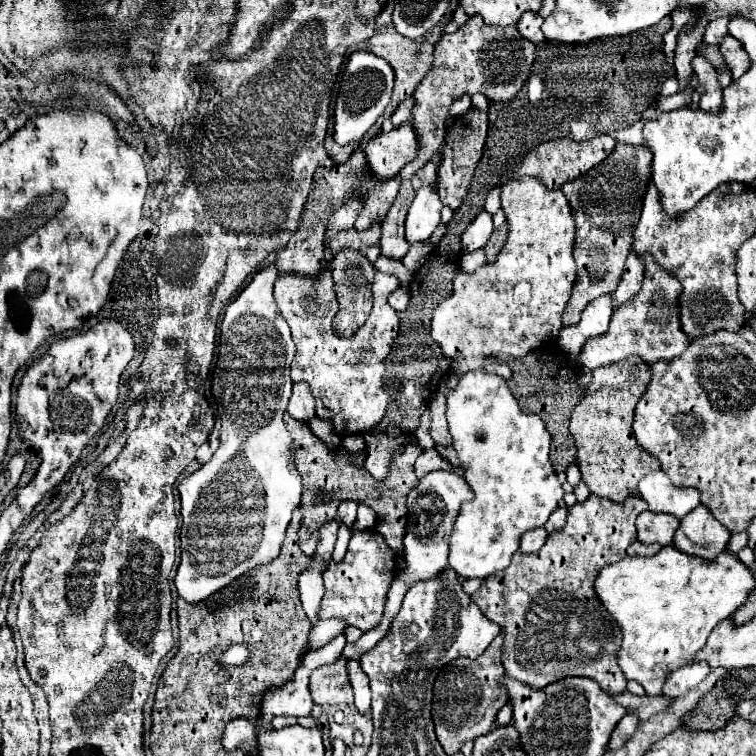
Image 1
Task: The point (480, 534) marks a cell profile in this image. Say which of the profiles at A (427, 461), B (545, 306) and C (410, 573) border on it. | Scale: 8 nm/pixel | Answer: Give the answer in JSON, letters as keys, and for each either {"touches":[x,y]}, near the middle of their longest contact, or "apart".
{"A":{"touches":[463,468]},"B":{"touches":[471,370]},"C":{"touches":[457,515]}}

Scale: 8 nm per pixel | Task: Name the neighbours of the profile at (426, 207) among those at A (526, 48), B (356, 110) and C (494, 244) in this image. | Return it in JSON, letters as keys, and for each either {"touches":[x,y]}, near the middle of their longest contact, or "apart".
{"A":{"touches":[405,219]},"B":"apart","C":"apart"}

